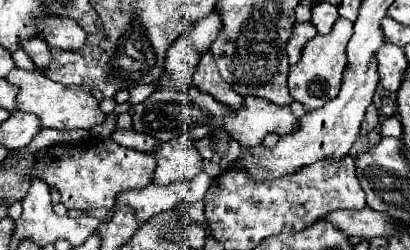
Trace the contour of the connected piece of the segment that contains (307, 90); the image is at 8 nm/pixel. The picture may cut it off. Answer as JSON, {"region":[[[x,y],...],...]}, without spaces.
{"region":[[[339,16],[333,30],[329,34],[317,34],[315,38],[311,38],[303,46],[299,62],[291,66],[291,70],[289,70],[289,92],[307,110],[317,110],[325,102],[333,100],[339,94],[339,88],[343,82],[343,72],[347,66],[345,46],[351,40],[351,36],[353,36],[353,22]]]}

